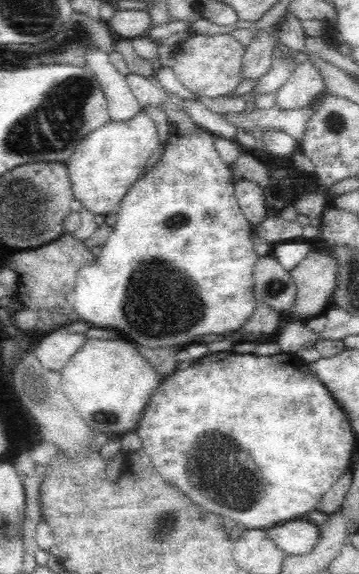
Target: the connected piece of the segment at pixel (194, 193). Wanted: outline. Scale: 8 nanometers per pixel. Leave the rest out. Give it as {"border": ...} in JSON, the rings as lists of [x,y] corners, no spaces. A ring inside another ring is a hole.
{"border":[[[165,91],[166,98],[162,103],[162,111],[167,116],[170,129],[168,138],[162,145],[165,149],[161,158],[150,171],[141,178],[137,179],[131,185],[129,191],[125,193],[117,209],[117,222],[113,227],[114,231],[108,237],[107,241],[101,246],[99,257],[91,265],[79,269],[77,273],[76,287],[73,292],[73,313],[79,316],[79,320],[88,322],[95,328],[115,329],[125,339],[135,345],[141,345],[148,349],[157,349],[157,347],[171,347],[171,345],[180,345],[185,347],[191,341],[201,335],[227,335],[230,332],[241,329],[256,309],[256,298],[254,297],[255,285],[253,279],[253,267],[259,259],[259,255],[253,248],[251,235],[253,233],[247,218],[243,215],[237,197],[235,197],[234,185],[237,179],[231,173],[232,168],[225,163],[215,149],[215,138],[209,130],[197,126],[189,113],[183,106],[183,100],[176,94]]]}

